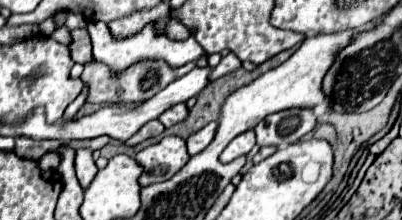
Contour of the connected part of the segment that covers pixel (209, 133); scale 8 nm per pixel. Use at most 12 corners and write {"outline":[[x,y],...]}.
{"outline":[[219,122],[207,124],[203,130],[187,138],[191,156],[211,144]]}

